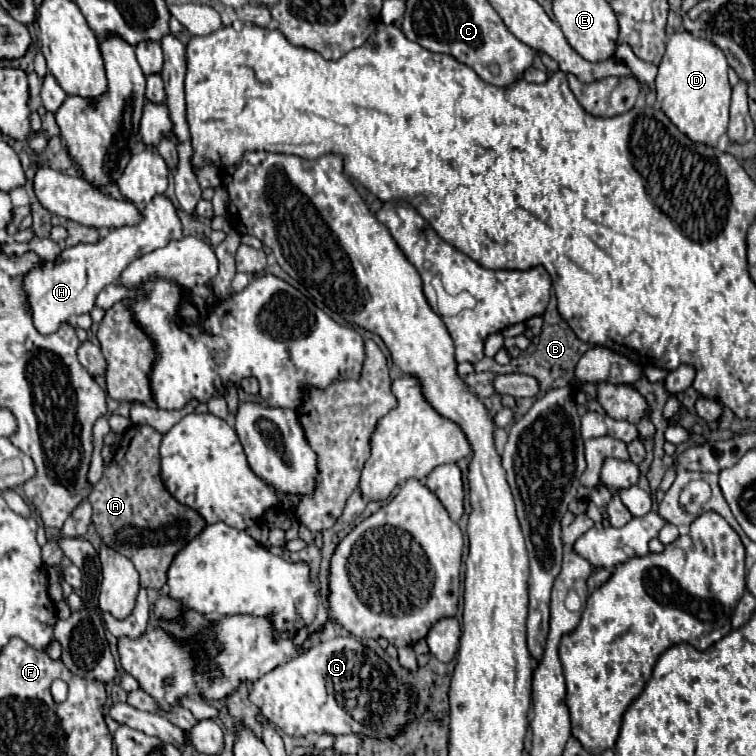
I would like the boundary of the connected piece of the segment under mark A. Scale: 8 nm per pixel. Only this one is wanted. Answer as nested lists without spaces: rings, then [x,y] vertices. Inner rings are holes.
[[[132,425],[122,441],[118,443],[116,455],[114,459],[106,465],[102,479],[92,487],[88,501],[92,503],[94,515],[94,527],[100,533],[102,541],[112,547],[114,551],[126,555],[136,571],[140,573],[140,587],[144,589],[154,589],[154,591],[162,591],[162,587],[166,585],[166,571],[174,559],[174,555],[184,549],[204,527],[206,521],[190,507],[178,503],[164,487],[162,479],[160,479],[160,455],[158,455],[158,447],[160,447],[162,435],[150,427],[150,425]]]

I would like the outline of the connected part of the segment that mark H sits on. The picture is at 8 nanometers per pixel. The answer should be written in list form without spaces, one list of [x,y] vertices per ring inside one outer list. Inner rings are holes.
[[[164,195],[154,197],[142,211],[142,221],[138,225],[116,227],[108,233],[108,237],[98,243],[80,243],[76,247],[68,247],[56,261],[44,261],[40,269],[32,269],[24,277],[24,289],[28,293],[28,303],[32,311],[34,325],[40,333],[54,333],[64,321],[72,315],[90,313],[94,307],[96,295],[110,283],[114,283],[122,271],[144,253],[166,247],[170,241],[182,239],[182,223],[176,207]]]

